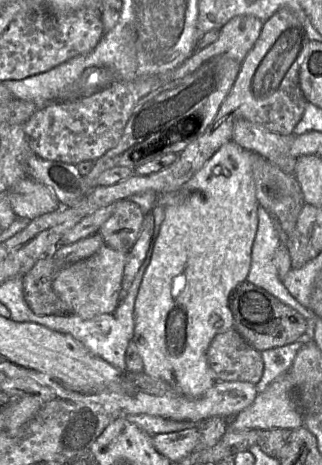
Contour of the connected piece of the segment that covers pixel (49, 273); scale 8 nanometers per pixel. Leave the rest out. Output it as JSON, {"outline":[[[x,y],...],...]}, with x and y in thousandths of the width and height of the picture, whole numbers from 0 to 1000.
{"outline":[[[165,548],[115,561],[106,574],[71,594],[75,641],[96,667],[118,677],[214,675],[208,658],[165,624],[165,604],[202,572],[180,566]]]}

